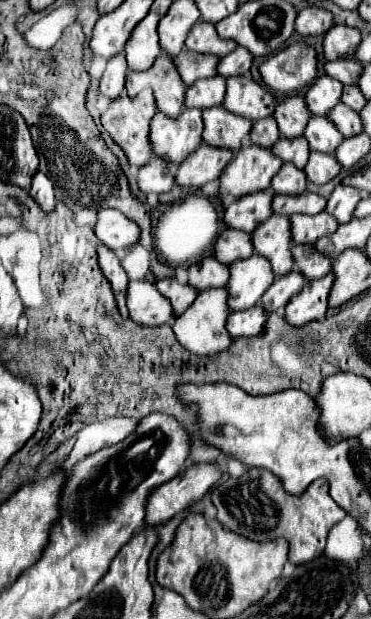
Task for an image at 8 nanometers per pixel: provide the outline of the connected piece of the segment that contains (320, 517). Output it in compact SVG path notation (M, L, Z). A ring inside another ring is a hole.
M258 469L258 475L244 473L242 477L228 477L212 491L212 503L218 509L216 519L230 531L242 533L248 539L254 541L272 541L276 537L284 537L290 543L288 559L294 565L312 561L318 557L326 547L328 531L334 523L346 517L342 507L332 501L328 493L328 481L316 479L310 483L310 487L300 495L288 495L270 471Z

